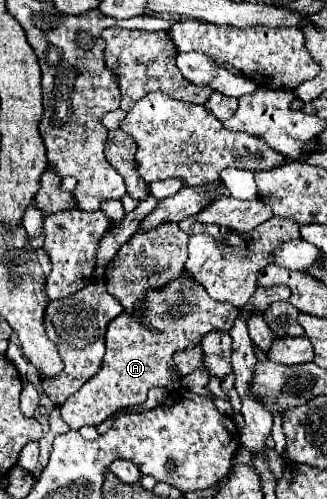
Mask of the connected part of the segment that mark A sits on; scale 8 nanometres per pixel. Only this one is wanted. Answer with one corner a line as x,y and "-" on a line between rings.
187,272
163,288
147,290
141,306
137,308
141,310
121,312
113,318
113,322
109,322
105,332
105,356
99,372
59,406
61,418
69,424
69,428
79,430
85,424
97,426
119,408
143,404
147,390
153,386
181,386
183,374
177,370
173,354
197,346
211,330
227,332
239,314
237,306
213,300

